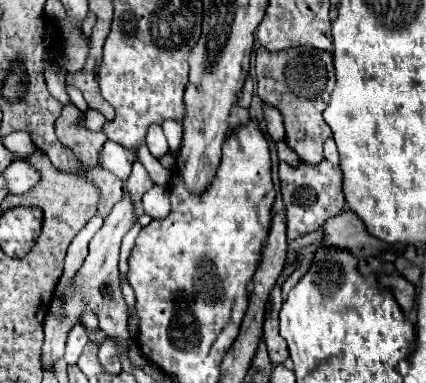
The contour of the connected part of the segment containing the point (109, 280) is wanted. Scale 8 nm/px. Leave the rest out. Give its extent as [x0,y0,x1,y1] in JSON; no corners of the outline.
[42,194,146,366]

